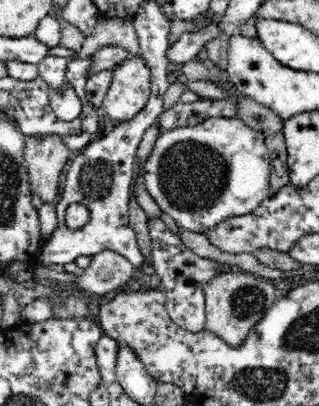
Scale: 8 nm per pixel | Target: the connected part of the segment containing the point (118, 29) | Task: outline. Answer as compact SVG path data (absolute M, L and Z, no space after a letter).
M100 18L92 32L85 38L81 50L78 50L72 59L90 57L98 49L106 46L125 48L129 58L141 56L138 35L132 18Z

